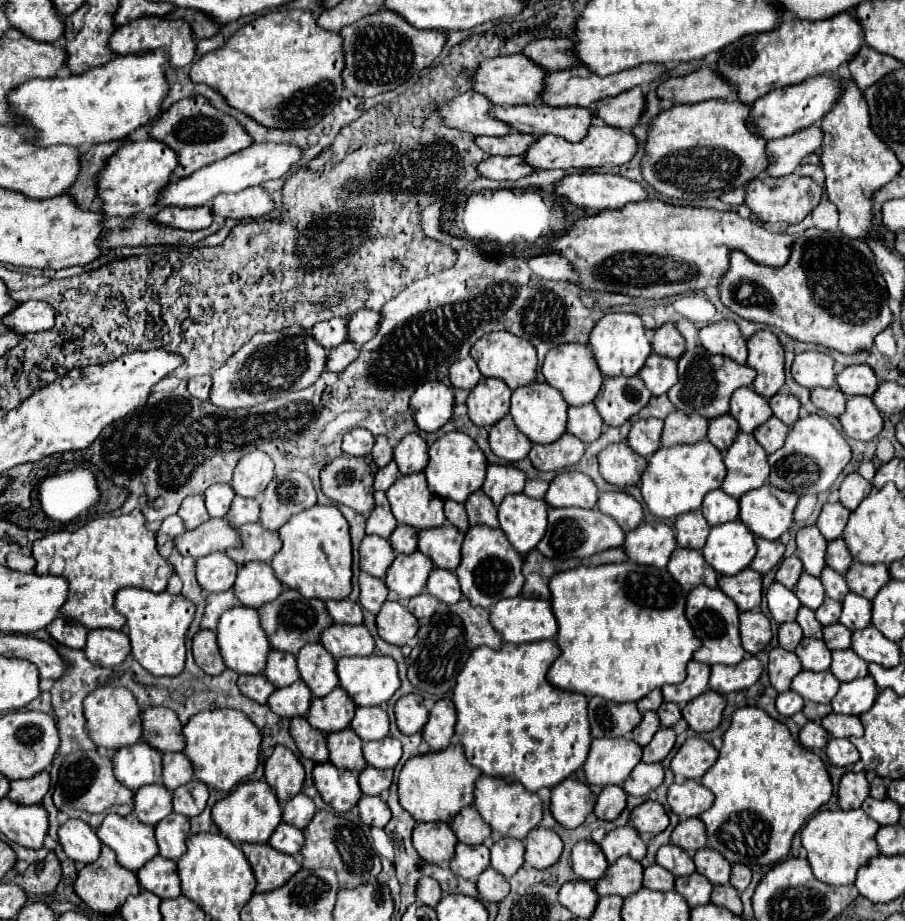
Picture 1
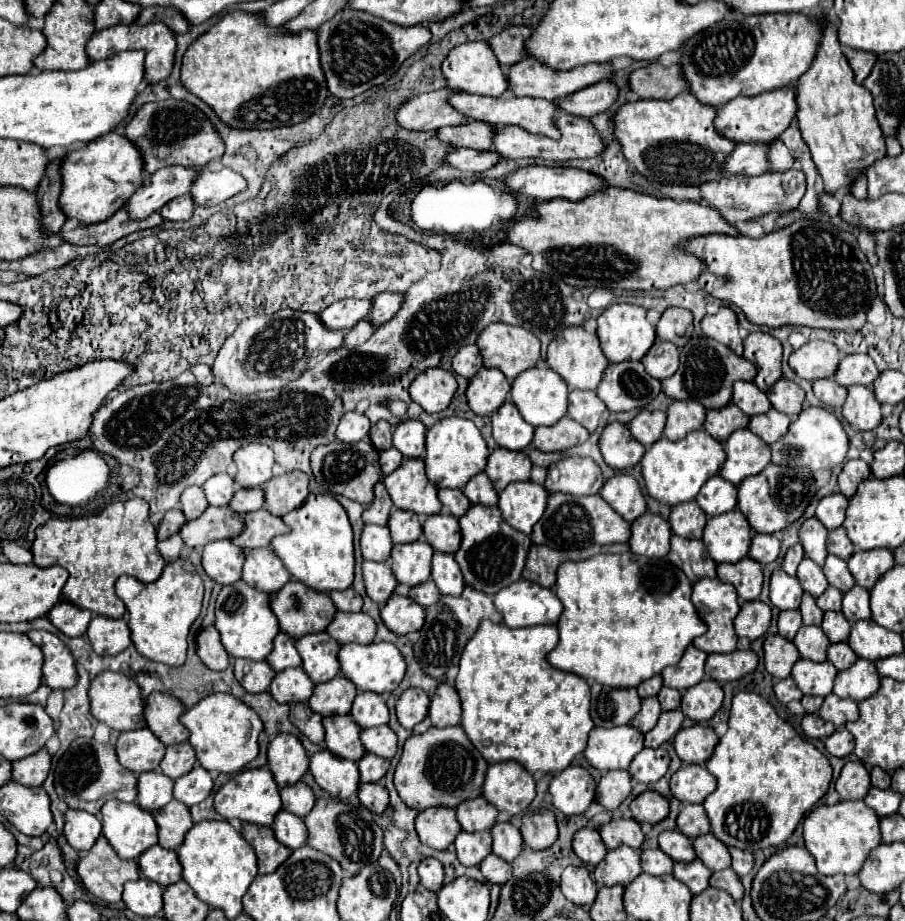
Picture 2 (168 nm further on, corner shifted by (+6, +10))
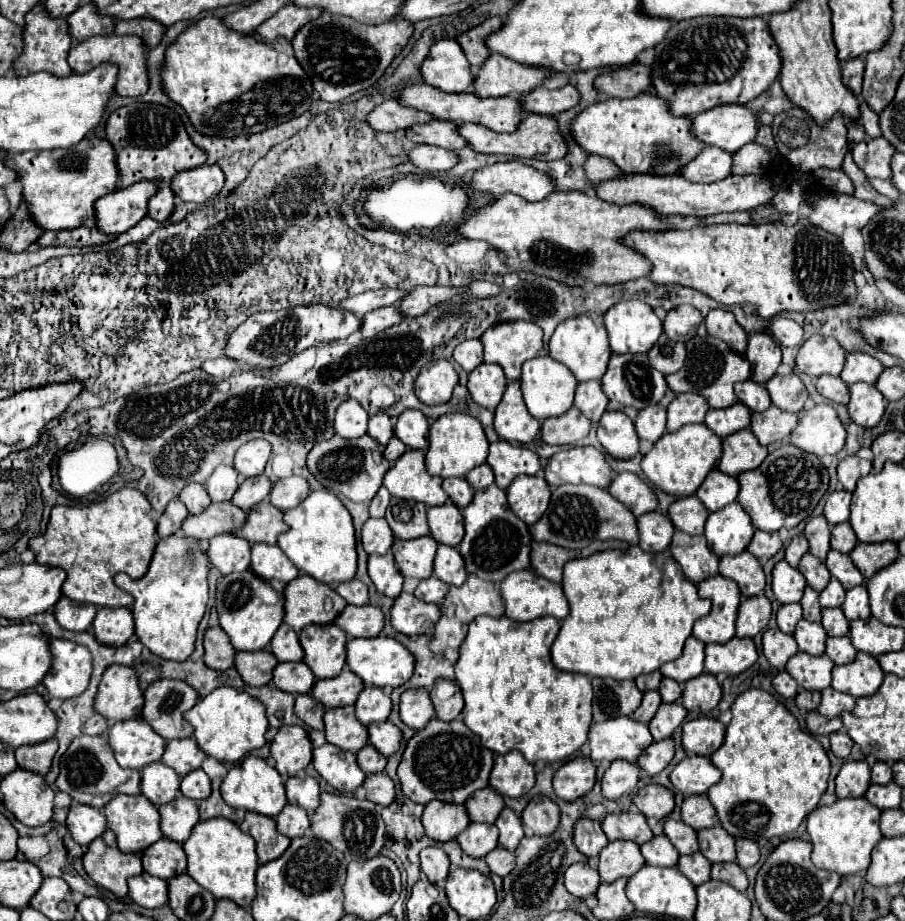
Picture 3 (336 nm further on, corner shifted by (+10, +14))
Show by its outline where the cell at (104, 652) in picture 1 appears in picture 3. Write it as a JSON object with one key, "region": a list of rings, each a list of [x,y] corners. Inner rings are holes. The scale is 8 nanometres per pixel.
{"region":[[[101,608],[93,620],[95,638],[105,646],[123,646],[135,634],[129,608]]]}

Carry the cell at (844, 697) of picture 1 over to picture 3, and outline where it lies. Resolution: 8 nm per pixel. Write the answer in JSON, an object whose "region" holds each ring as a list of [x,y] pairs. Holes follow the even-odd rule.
{"region":[[[857,652],[855,662],[833,668],[833,688],[839,692],[847,692],[855,698],[871,696],[879,684],[883,682],[885,672],[879,668],[879,662],[871,654]]]}

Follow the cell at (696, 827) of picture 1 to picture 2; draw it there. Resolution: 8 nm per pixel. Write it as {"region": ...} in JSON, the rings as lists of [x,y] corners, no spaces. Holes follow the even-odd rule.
{"region":[[[687,804],[677,816],[677,830],[689,838],[697,838],[709,832],[709,820],[701,804]]]}

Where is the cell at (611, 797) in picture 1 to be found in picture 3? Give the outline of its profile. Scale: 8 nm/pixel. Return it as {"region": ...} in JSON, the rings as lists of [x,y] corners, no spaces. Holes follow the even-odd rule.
{"region":[[[613,760],[601,780],[603,796],[617,800],[623,794],[629,794],[639,782],[639,772],[641,768],[637,764],[631,764],[627,760]]]}

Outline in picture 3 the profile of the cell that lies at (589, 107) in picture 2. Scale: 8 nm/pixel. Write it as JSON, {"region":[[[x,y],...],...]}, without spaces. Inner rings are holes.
{"region":[[[571,84],[553,92],[535,88],[529,94],[521,96],[521,110],[543,116],[557,116],[559,112],[573,108],[577,102],[579,102],[579,92]]]}

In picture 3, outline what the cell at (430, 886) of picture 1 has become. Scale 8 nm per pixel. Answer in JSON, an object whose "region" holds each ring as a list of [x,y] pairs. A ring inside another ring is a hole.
{"region":[[[423,848],[421,852],[421,870],[425,872],[425,876],[439,884],[447,878],[449,874],[449,856],[441,850],[441,848]]]}

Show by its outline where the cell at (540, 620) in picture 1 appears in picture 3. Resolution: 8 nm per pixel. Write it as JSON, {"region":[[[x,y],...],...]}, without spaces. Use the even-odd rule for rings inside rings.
{"region":[[[521,570],[521,572],[511,572],[511,576],[507,576],[507,580],[501,582],[501,596],[505,600],[505,616],[517,622],[527,622],[527,620],[535,620],[541,616],[555,616],[557,620],[563,620],[569,614],[569,602],[563,594],[561,584],[555,584],[539,574],[535,574],[533,570]]]}

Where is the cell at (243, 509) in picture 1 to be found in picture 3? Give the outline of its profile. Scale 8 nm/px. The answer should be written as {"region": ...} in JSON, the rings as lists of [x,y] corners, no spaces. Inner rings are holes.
{"region":[[[265,474],[255,476],[255,478],[245,478],[245,482],[237,488],[237,492],[233,496],[233,504],[237,504],[243,510],[249,510],[251,506],[255,506],[251,502],[259,504],[259,502],[263,502],[269,496],[271,486],[273,484],[271,484],[271,480]]]}

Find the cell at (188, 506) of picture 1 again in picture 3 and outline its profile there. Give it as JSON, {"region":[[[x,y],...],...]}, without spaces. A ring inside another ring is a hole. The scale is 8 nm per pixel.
{"region":[[[187,484],[187,488],[183,488],[179,494],[179,500],[187,506],[189,514],[201,514],[211,504],[211,498],[203,484]]]}

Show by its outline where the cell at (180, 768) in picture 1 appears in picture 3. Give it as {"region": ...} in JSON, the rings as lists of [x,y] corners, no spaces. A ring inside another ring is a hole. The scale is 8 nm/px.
{"region":[[[191,738],[167,742],[167,752],[163,754],[163,762],[167,766],[171,766],[181,778],[187,776],[189,772],[201,768],[205,758],[207,758],[207,754]]]}

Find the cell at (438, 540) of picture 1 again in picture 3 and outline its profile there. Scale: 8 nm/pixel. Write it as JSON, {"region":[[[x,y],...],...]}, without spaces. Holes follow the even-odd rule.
{"region":[[[455,504],[433,506],[427,510],[427,520],[431,528],[431,536],[439,544],[459,546],[463,540],[463,516]]]}

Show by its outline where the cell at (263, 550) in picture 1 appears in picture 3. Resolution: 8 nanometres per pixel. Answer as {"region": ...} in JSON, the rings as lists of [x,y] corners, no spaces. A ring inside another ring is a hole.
{"region":[[[261,502],[249,510],[247,522],[239,530],[239,536],[251,544],[277,544],[277,536],[287,532],[287,528],[289,526],[283,522],[283,512],[271,502]]]}

